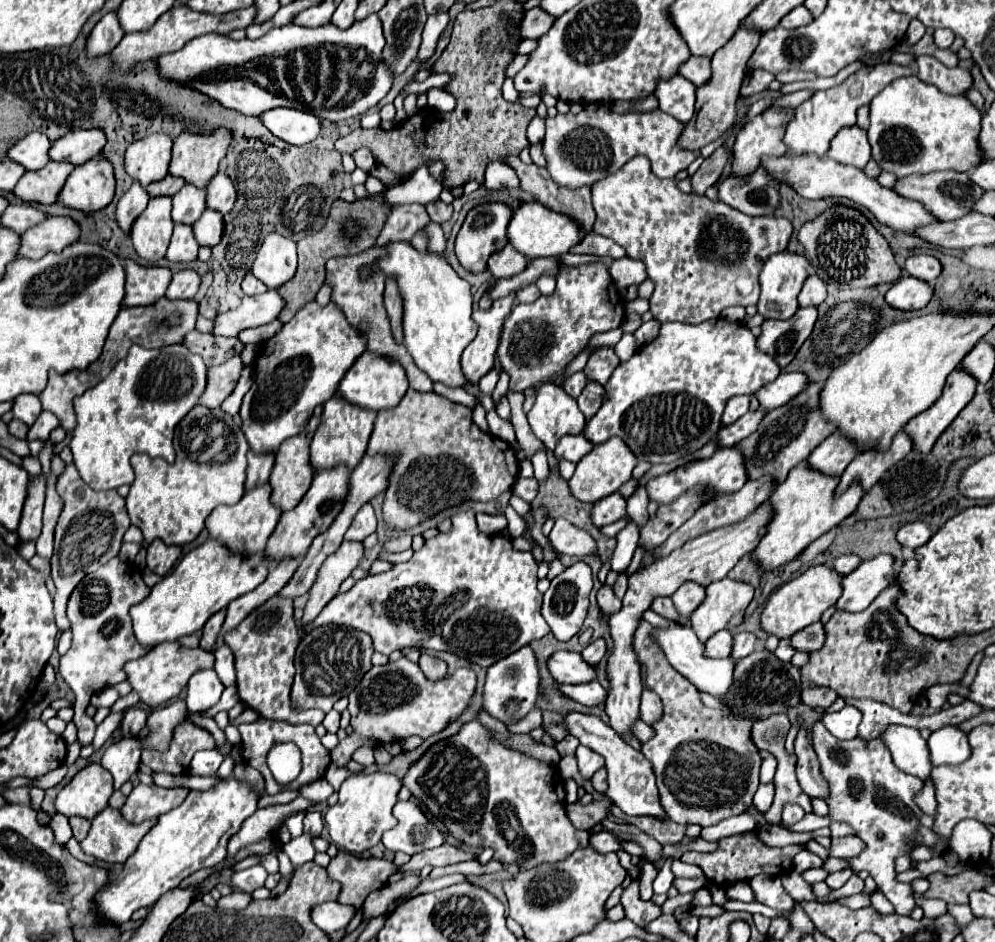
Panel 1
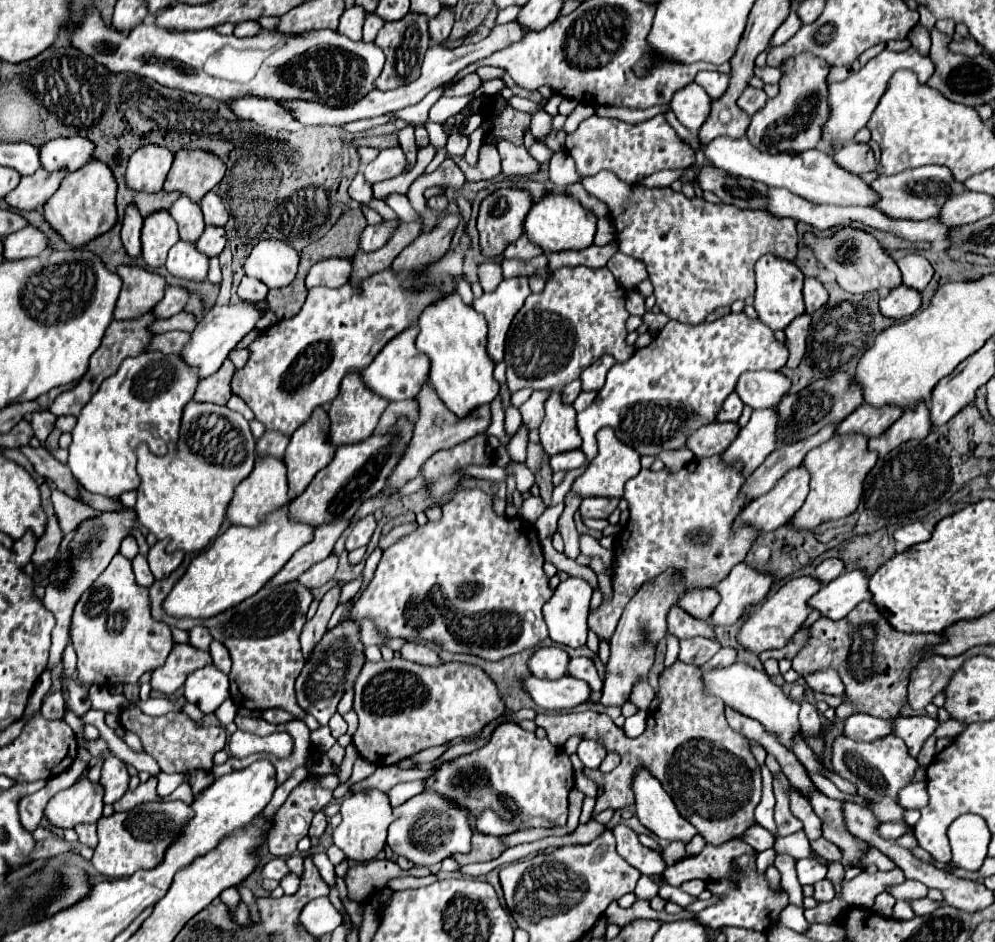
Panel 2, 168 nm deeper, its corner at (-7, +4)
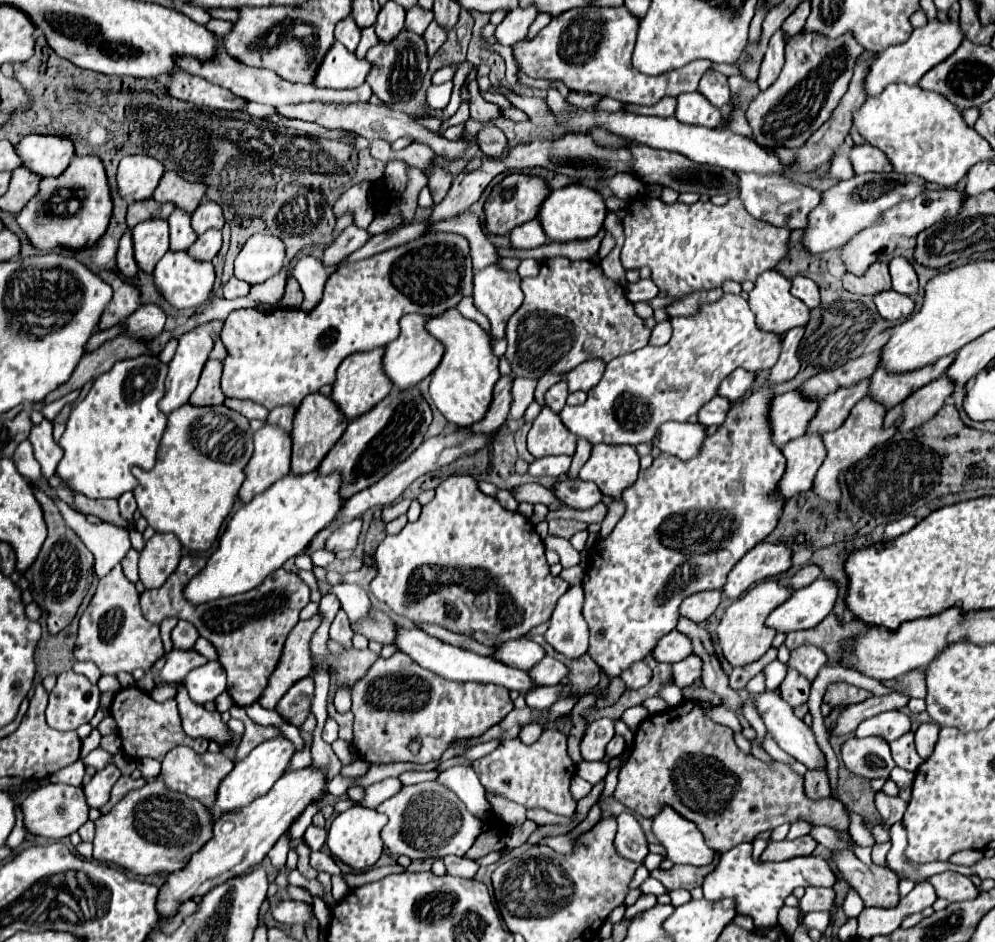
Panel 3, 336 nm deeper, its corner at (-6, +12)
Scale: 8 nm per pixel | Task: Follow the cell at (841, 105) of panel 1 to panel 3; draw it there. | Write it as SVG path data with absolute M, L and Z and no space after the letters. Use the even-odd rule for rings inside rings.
M948 18L946 22L940 20L928 20L926 26L916 28L912 32L912 36L900 44L900 46L890 46L888 50L884 50L884 54L880 54L876 58L876 62L872 64L868 76L866 76L866 92L868 96L878 94L880 90L884 90L888 84L892 82L906 82L906 84L918 84L918 80L936 64L944 62L950 54L954 54L958 50L958 46L962 44L964 34L960 30L960 20L952 20Z

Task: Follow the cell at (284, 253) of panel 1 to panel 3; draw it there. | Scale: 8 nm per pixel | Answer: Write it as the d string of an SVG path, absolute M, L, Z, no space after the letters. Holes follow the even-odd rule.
M254 234L234 260L234 276L250 286L266 282L284 262L284 242L276 236Z

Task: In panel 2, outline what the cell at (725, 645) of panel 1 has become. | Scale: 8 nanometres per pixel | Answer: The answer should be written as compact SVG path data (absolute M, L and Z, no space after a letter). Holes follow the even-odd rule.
M697 636L697 638L689 638L689 640L681 640L679 658L681 658L683 662L687 662L687 664L703 666L703 664L709 662L709 658L713 658L719 650L721 650L721 644L719 644L717 638Z

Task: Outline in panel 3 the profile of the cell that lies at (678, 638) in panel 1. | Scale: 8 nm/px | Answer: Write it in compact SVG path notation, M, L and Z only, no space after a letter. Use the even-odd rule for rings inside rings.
M762 692L762 694L748 694L748 696L752 696L756 700L756 708L766 724L766 730L774 736L774 740L778 742L778 746L784 752L788 752L792 758L802 762L808 770L826 770L826 758L824 758L822 750L816 746L812 730L800 718L794 716L792 708L780 698L778 692Z

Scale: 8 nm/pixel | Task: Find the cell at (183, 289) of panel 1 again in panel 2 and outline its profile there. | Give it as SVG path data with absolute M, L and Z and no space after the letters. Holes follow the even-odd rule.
M169 286L165 290L165 298L153 310L155 310L157 318L169 318L169 316L181 312L185 308L187 300L189 300L189 290L187 288L183 288L183 286Z

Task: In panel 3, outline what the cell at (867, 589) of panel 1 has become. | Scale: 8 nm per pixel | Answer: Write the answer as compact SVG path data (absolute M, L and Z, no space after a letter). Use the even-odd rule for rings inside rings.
M818 578L806 588L792 592L786 602L772 610L766 618L766 626L784 634L814 628L832 612L836 596L838 586L826 578Z

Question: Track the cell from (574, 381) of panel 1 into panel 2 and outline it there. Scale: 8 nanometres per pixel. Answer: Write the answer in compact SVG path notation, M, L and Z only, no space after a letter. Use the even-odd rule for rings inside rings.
M573 380L569 386L565 386L563 388L563 402L567 402L567 404L571 404L571 402L575 402L575 398L579 396L579 392L581 392L581 380Z

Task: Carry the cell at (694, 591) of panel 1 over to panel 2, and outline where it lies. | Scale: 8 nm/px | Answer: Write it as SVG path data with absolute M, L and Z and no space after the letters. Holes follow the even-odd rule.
M695 588L695 590L685 592L679 604L693 618L709 620L709 616L713 614L713 608L719 604L719 594L715 588Z

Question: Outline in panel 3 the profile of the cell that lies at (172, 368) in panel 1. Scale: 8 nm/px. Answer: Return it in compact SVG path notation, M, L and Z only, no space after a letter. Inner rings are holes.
M146 354L132 360L120 360L108 372L100 374L86 396L76 402L66 422L66 432L58 442L64 456L56 468L60 480L66 482L74 494L84 494L86 498L120 498L124 492L136 488L136 478L132 476L134 466L142 470L150 470L154 466L158 444L166 426L166 416L158 410L158 400L164 396L166 374L168 366Z

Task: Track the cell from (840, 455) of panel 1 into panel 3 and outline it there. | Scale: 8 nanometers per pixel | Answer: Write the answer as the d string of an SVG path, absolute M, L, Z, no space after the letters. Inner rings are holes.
M950 354L950 356L936 360L934 364L928 364L912 372L904 372L904 374L898 374L898 372L894 374L894 372L888 372L884 366L878 366L876 374L872 374L870 378L872 384L870 384L868 396L878 402L884 402L886 408L892 408L900 404L904 398L908 398L920 386L926 386L928 382L940 378L948 370L954 358L956 354Z

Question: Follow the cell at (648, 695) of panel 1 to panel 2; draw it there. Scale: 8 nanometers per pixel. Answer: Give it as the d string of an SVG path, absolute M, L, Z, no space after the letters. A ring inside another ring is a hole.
M639 682L639 684L633 688L633 694L631 694L629 700L631 700L639 710L649 710L653 698L655 698L655 690L653 690L647 682Z

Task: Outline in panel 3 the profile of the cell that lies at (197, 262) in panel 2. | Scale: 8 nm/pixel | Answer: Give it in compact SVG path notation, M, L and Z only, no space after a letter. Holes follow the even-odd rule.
M166 252L164 258L154 268L154 286L156 286L156 290L176 310L202 306L210 298L212 284L214 284L214 266L212 266L212 262L196 262L194 258L188 258L188 252L180 252L180 254Z

